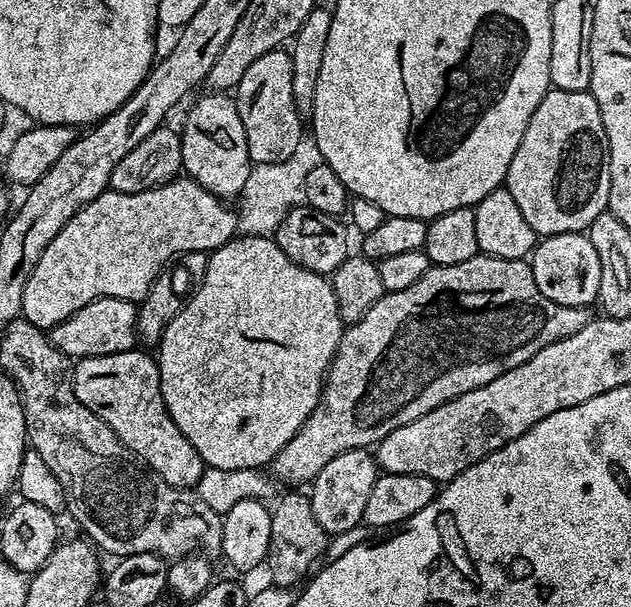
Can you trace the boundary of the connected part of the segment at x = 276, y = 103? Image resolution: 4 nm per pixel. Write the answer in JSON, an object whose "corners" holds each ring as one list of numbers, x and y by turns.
{"corners":[[278,48,259,56,235,91,239,108,239,120,243,120,243,132,247,132,247,152,250,163,275,164,287,160,303,136,303,119,295,108,295,96,291,89,291,56,288,49]]}

